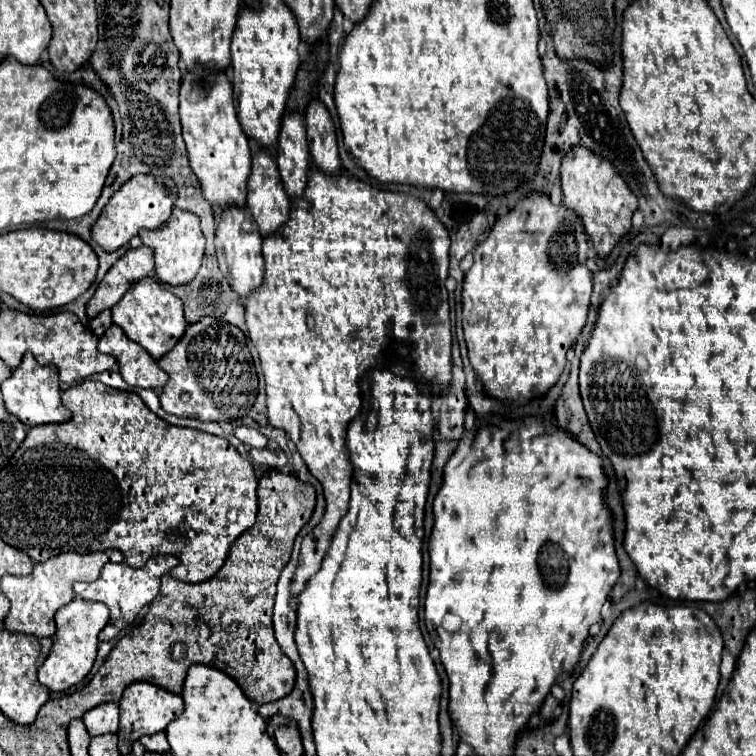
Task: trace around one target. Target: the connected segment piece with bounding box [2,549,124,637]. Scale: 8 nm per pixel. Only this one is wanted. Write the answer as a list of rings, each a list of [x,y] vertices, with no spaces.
[[[106,549],[100,553],[90,555],[78,555],[78,553],[62,553],[56,555],[44,563],[38,563],[34,571],[26,577],[14,577],[6,575],[2,579],[2,591],[10,599],[10,613],[4,619],[4,625],[12,633],[24,633],[34,637],[54,637],[56,623],[54,615],[58,609],[68,605],[74,597],[72,585],[76,581],[94,581],[100,575],[100,569],[106,565],[106,561],[122,563],[124,555],[118,549]]]

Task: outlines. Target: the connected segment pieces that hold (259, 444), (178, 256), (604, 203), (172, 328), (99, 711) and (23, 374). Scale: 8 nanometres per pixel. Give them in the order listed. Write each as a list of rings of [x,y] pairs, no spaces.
[[[236,427],[234,435],[236,435],[242,443],[246,443],[246,445],[250,445],[250,447],[256,447],[256,449],[268,447],[268,439],[266,439],[260,431],[256,431],[256,429],[252,429],[252,427]]]
[[[174,209],[170,219],[160,229],[154,231],[142,229],[138,235],[142,243],[154,251],[156,277],[160,283],[178,287],[178,285],[186,285],[188,281],[192,281],[192,277],[196,277],[204,257],[204,235],[200,231],[200,219],[194,213]]]
[[[576,145],[570,149],[570,153],[566,153],[560,169],[560,181],[564,205],[580,215],[596,253],[600,257],[606,257],[632,225],[632,213],[638,207],[636,195],[628,189],[626,181],[620,177],[620,173],[616,173],[616,169],[608,161],[596,157],[596,153],[584,149],[582,145]]]
[[[150,277],[132,285],[132,289],[128,289],[128,293],[112,307],[112,323],[118,325],[132,341],[144,347],[156,361],[178,343],[186,329],[182,301],[170,291],[162,289],[162,285]]]
[[[102,703],[82,717],[88,733],[94,735],[106,735],[118,731],[118,703]]]
[[[26,353],[22,359],[22,365],[12,371],[12,377],[2,383],[2,395],[4,405],[8,413],[18,417],[28,429],[36,425],[46,423],[64,423],[70,419],[70,411],[60,403],[60,381],[58,381],[58,369],[48,365],[42,367],[34,361],[32,353]]]

